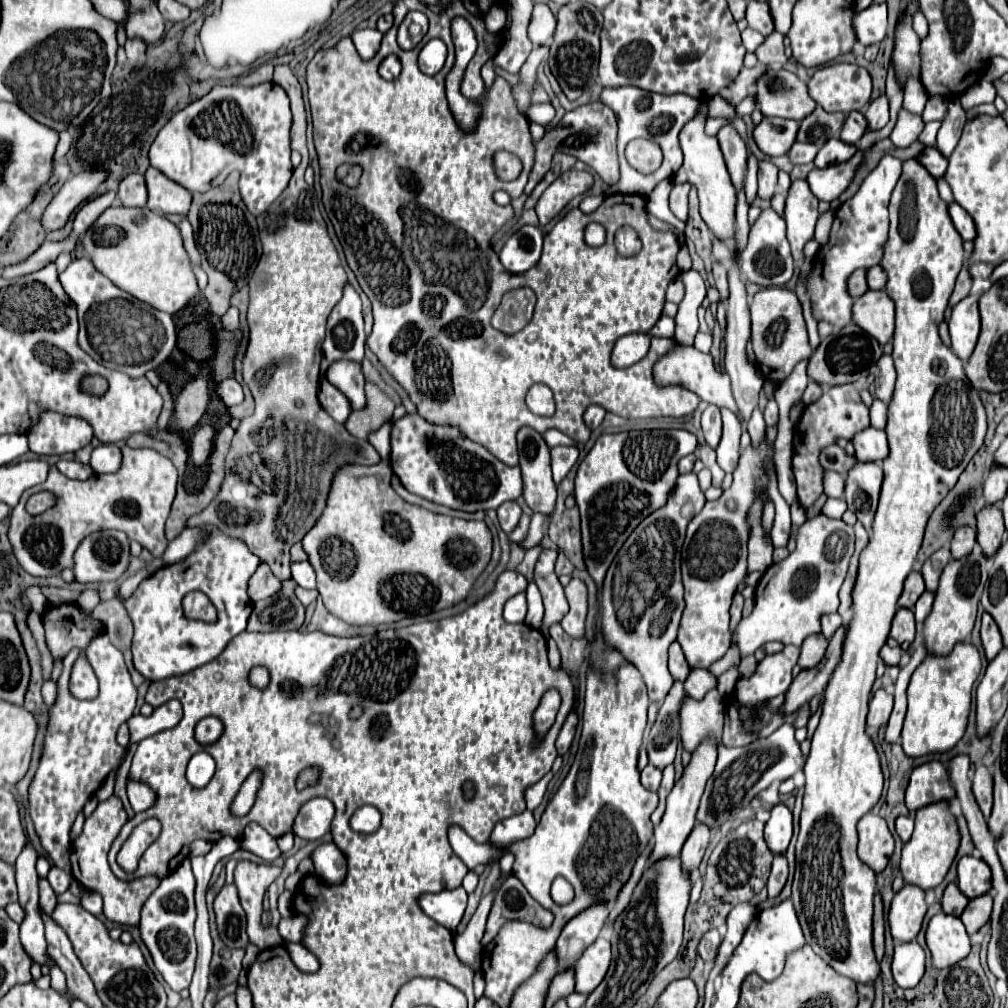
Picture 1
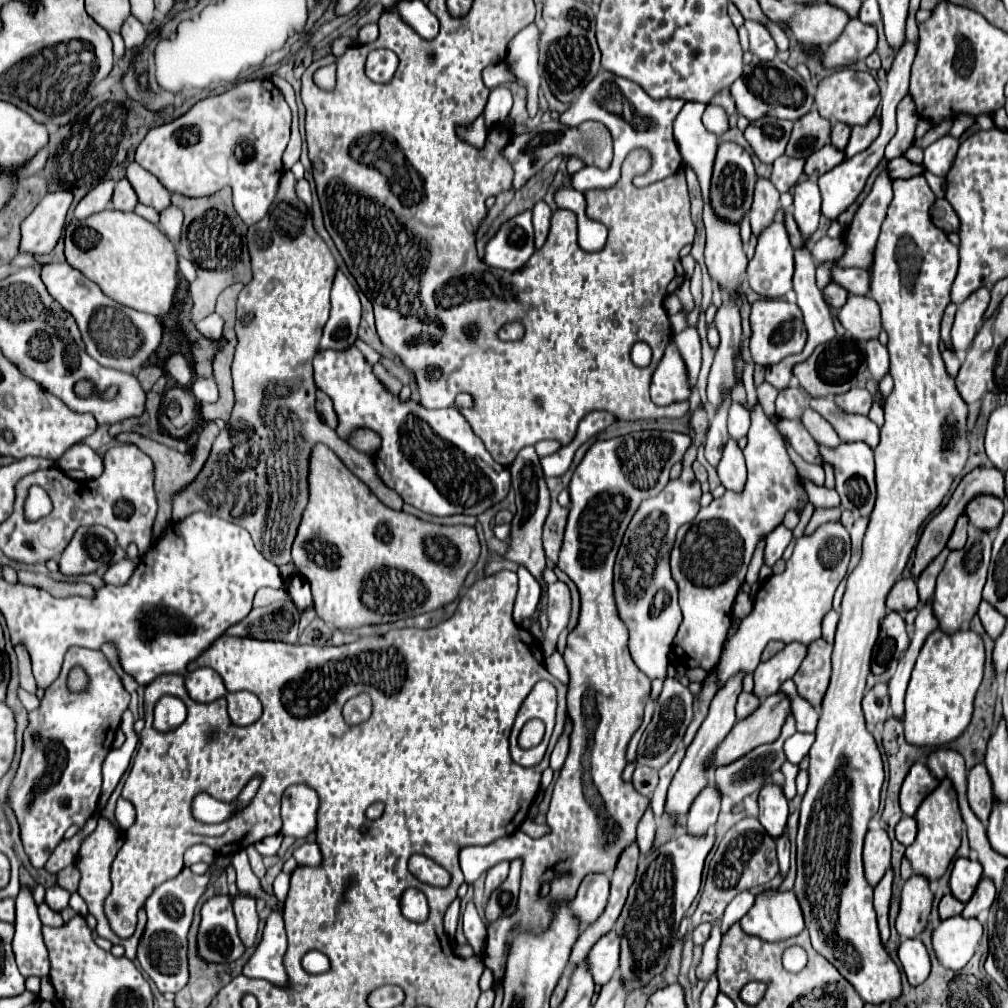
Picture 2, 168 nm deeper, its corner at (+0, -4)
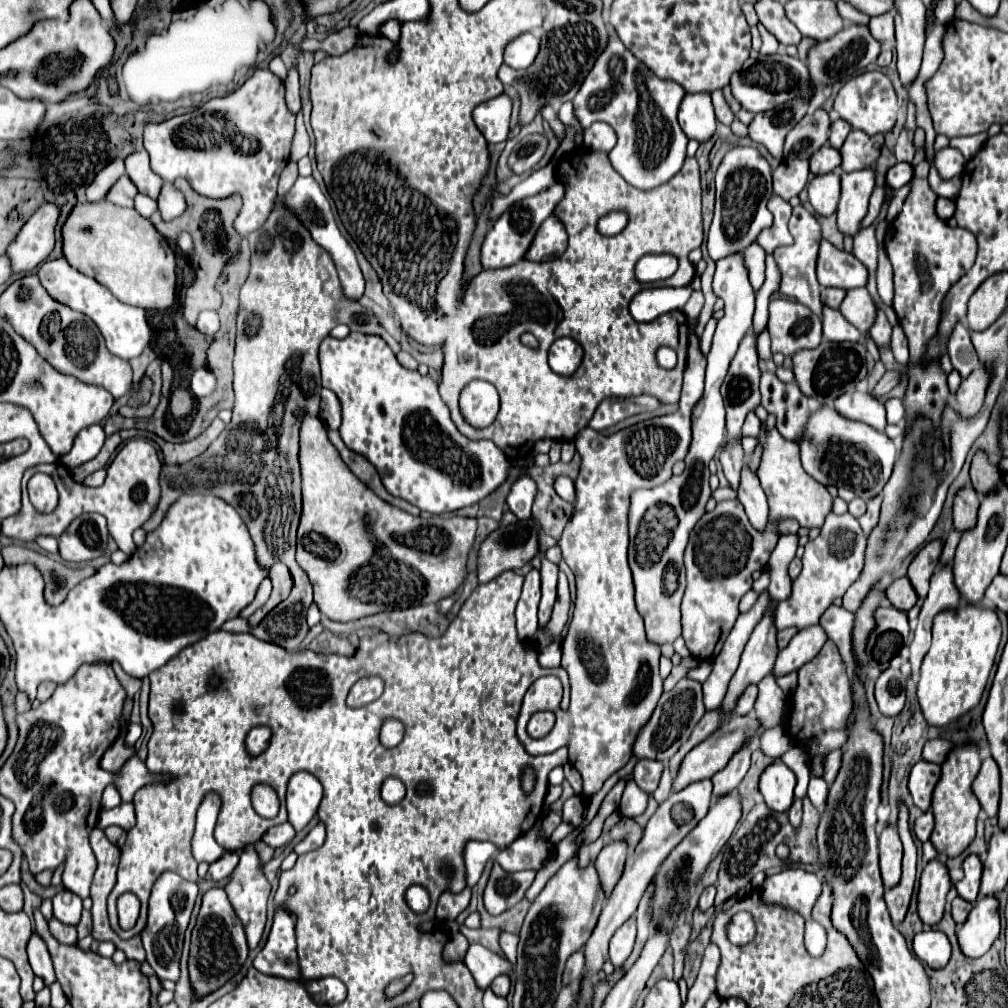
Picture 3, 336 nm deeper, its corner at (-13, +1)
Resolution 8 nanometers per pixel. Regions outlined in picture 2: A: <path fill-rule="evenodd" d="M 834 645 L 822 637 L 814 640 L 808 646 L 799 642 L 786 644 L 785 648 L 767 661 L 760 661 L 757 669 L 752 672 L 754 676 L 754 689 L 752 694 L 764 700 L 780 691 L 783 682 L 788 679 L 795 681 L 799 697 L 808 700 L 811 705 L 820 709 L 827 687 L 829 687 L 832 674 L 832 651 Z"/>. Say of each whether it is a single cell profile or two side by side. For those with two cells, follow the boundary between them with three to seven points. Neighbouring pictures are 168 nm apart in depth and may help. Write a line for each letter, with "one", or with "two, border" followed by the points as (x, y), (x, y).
A: two, border (808, 646), (800, 663), (792, 679)

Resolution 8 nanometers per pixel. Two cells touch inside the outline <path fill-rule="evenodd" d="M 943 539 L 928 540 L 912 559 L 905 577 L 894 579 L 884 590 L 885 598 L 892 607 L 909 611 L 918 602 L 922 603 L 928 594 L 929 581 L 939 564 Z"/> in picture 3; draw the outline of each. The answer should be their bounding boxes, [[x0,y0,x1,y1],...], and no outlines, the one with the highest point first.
[[907,538,942,603],[884,576,918,612]]

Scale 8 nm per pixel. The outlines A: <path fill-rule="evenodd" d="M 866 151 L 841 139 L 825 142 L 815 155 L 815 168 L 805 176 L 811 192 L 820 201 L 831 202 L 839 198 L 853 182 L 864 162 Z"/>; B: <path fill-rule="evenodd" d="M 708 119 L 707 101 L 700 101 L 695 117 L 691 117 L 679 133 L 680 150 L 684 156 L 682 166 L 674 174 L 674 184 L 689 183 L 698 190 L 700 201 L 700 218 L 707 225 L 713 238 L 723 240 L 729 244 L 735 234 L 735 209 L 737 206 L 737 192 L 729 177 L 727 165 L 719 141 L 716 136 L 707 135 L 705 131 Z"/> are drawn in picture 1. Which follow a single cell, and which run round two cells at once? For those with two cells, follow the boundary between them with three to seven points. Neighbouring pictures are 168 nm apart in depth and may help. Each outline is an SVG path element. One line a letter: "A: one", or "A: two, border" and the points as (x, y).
A: two, border (857, 148), (856, 152), (849, 159), (821, 168), (815, 167)
B: one

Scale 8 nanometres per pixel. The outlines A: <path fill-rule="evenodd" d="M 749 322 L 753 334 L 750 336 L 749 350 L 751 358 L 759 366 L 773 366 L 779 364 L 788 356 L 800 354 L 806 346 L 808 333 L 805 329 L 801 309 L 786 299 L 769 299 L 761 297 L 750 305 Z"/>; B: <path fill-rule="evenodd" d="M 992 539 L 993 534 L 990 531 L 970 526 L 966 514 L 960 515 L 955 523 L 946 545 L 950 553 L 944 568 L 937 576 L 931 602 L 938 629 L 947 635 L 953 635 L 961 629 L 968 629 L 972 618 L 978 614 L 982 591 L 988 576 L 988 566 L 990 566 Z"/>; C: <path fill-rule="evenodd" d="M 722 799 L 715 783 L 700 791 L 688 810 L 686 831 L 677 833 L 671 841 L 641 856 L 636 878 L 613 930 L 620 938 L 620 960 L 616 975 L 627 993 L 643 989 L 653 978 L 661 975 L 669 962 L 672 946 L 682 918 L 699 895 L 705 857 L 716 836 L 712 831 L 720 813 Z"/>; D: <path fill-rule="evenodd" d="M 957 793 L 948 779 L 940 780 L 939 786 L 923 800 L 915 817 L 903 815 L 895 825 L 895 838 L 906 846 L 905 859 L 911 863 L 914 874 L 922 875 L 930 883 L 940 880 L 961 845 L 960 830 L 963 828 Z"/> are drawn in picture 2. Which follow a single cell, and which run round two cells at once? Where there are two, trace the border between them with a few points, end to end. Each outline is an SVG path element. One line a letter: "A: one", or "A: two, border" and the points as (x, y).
A: one
B: two, border (970, 526), (967, 529), (967, 539), (964, 545), (960, 549), (950, 551)
C: two, border (711, 831), (698, 837), (685, 832)
D: two, border (914, 817), (917, 826), (916, 834), (913, 841), (906, 846)

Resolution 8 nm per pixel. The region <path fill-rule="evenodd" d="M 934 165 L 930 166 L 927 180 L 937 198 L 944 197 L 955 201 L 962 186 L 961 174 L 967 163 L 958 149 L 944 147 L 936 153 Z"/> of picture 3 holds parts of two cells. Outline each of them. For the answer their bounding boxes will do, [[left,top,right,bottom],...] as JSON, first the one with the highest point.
[[933,146,967,180],[927,166,962,201]]

